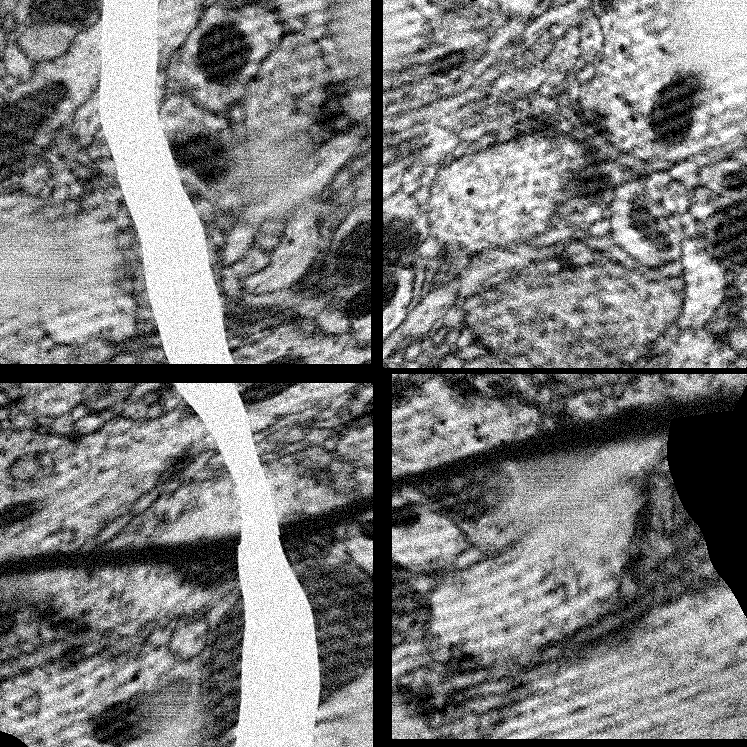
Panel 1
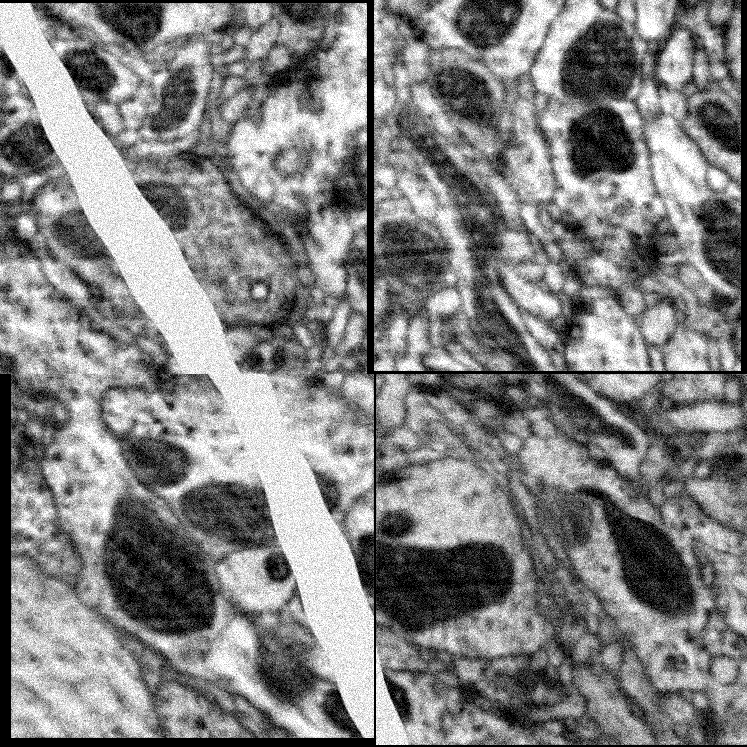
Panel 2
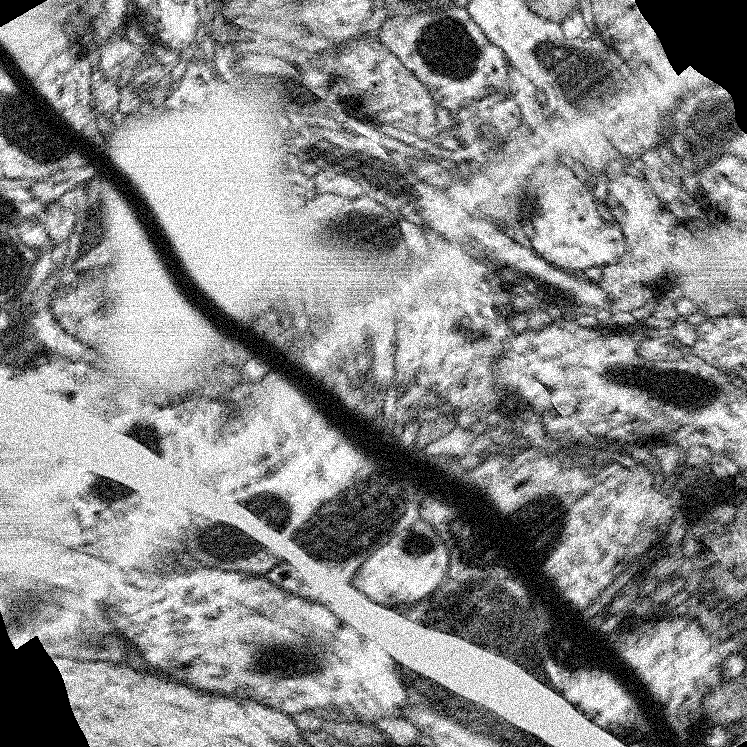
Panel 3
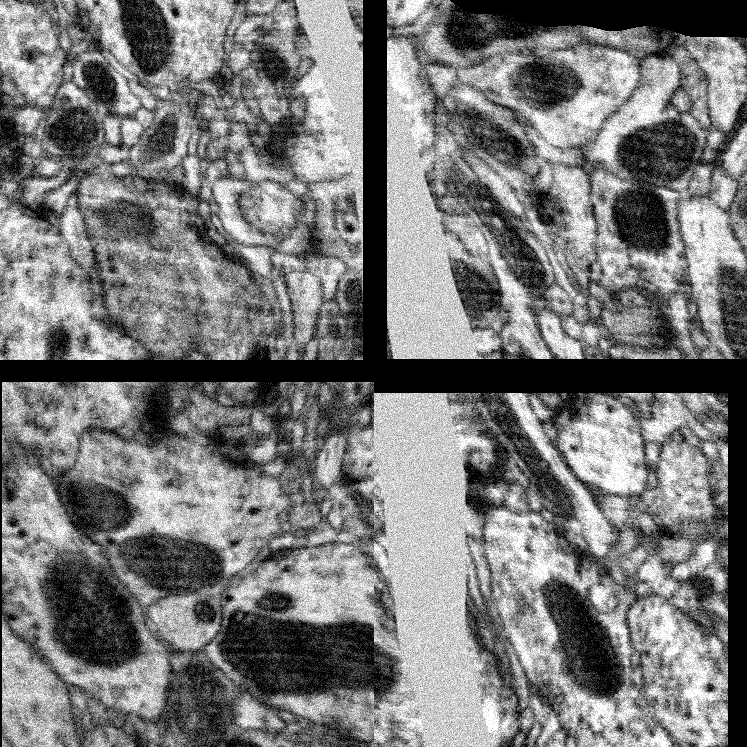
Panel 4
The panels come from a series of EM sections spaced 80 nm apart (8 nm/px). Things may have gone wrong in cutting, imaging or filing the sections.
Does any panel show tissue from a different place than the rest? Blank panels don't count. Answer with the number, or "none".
none

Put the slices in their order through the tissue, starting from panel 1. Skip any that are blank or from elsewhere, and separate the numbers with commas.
1, 3, 4, 2

